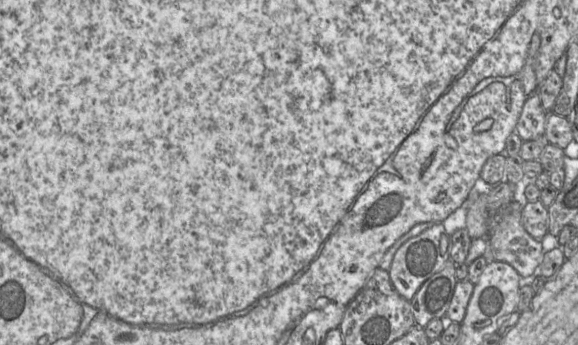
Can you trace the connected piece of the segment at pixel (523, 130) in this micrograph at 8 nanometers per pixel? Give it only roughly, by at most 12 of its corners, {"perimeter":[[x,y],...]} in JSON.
{"perimeter":[[538,93],[527,98],[515,129],[523,142],[545,135]]}

